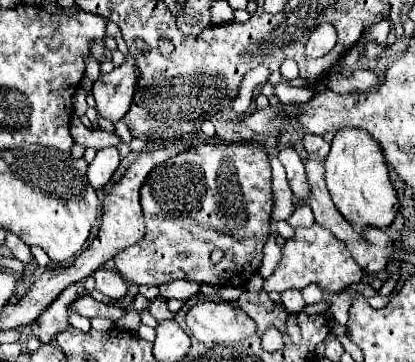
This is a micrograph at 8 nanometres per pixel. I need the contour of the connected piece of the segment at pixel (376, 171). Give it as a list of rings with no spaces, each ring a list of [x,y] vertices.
[[[349,127],[337,129],[337,133],[331,141],[331,151],[329,151],[329,155],[325,157],[323,163],[325,163],[325,181],[327,181],[327,187],[331,191],[333,203],[337,205],[341,215],[347,221],[351,221],[355,225],[355,229],[359,229],[359,233],[361,233],[363,225],[389,227],[393,223],[393,219],[397,215],[397,209],[399,209],[397,191],[389,181],[389,171],[387,171],[387,161],[385,161],[383,149],[381,149],[379,143],[375,143],[371,133],[367,133],[365,129],[353,129],[353,127],[351,129]]]

